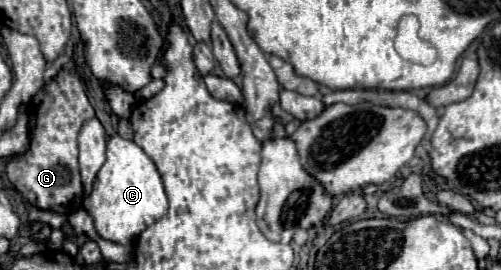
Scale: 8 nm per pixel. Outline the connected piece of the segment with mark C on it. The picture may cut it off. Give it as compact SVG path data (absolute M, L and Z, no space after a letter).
M118 134L108 140L106 162L96 174L92 192L84 198L84 210L92 216L98 236L116 244L132 244L140 232L166 214L168 198L162 178L140 146Z

